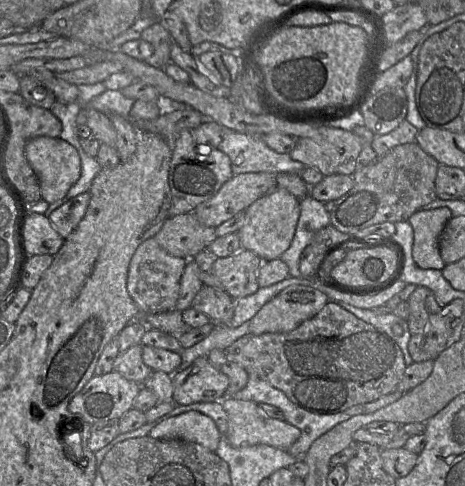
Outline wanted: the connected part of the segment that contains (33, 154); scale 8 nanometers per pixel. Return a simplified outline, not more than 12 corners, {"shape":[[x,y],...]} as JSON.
{"shape":[[30,139],[25,156],[41,198],[63,198],[80,177],[77,150]]}

